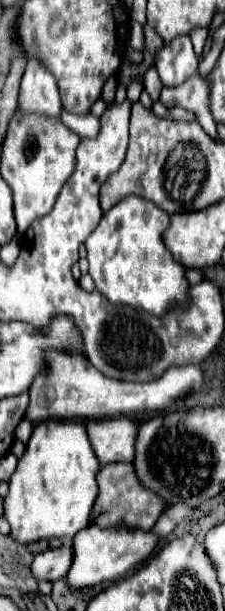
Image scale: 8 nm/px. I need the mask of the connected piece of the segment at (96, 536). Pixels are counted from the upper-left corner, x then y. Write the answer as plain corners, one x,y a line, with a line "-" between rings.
89,525
81,529
73,537
73,563
67,573
67,587
69,589
85,589
93,587
103,581
115,581
127,575
131,569
135,569
143,559
151,555
151,551
157,545
157,535
149,531
139,529
127,529
127,527
111,527
101,529
97,525

